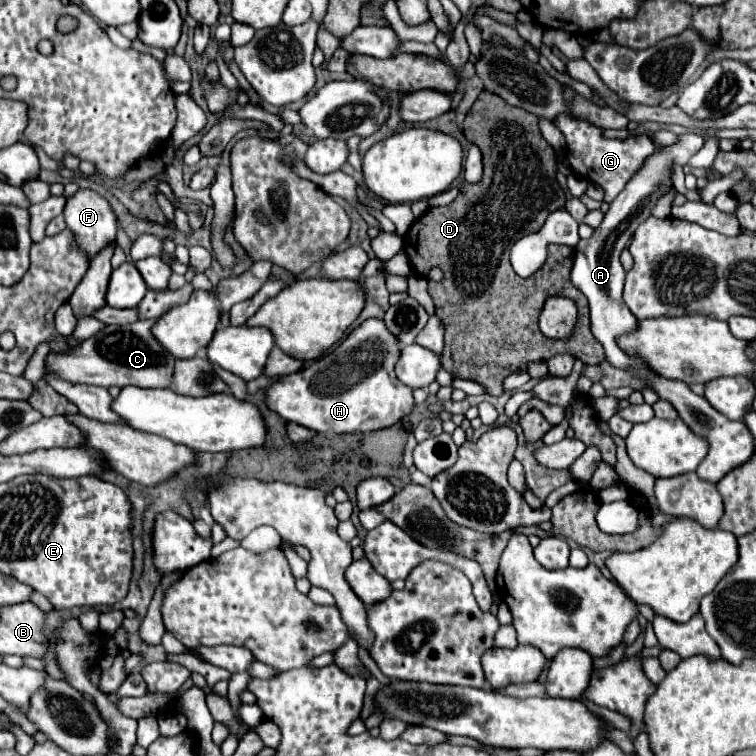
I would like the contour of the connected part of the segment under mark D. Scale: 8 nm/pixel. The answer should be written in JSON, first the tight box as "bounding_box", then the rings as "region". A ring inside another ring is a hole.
{"bounding_box":[404,91,604,395],"region":[[[482,91],[466,113],[464,135],[482,149],[482,181],[466,187],[450,205],[428,209],[404,235],[404,251],[420,277],[426,277],[432,267],[440,267],[444,273],[442,281],[428,281],[436,315],[446,327],[442,367],[454,377],[486,385],[488,395],[502,395],[502,381],[510,373],[528,371],[530,361],[548,361],[558,353],[580,357],[586,365],[604,361],[602,345],[590,333],[588,301],[570,283],[576,249],[550,245],[546,263],[526,281],[518,279],[508,259],[508,247],[516,241],[516,235],[538,231],[546,215],[566,205],[564,191],[554,177],[556,153],[542,137],[538,117],[508,105],[496,93]],[[518,281],[522,283],[520,287],[516,285]],[[514,287],[518,297],[522,293],[522,303],[516,303]],[[550,295],[566,295],[578,305],[576,333],[568,341],[552,341],[538,331],[538,313],[542,311],[542,301]],[[474,297],[486,297],[486,303],[470,307],[468,301]]]}

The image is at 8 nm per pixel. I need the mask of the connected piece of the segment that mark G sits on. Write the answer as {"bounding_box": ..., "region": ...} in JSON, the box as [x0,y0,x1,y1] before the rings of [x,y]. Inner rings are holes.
{"bounding_box":[554,115,656,203],"region":[[[560,115],[554,123],[566,137],[568,161],[570,161],[572,173],[584,177],[586,181],[602,185],[606,203],[616,199],[616,195],[624,189],[628,179],[644,163],[644,157],[652,155],[652,151],[656,149],[654,143],[646,135],[634,135],[634,137],[628,137],[622,141],[620,139],[604,139],[600,135],[600,129],[596,125],[590,125],[588,121],[576,121],[576,119]]]}

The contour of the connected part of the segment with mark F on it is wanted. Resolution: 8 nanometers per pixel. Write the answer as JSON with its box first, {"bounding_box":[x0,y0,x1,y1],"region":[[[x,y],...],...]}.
{"bounding_box":[64,189,116,257],"region":[[[78,189],[68,197],[64,217],[78,245],[90,257],[116,239],[116,215],[108,199],[92,189]]]}

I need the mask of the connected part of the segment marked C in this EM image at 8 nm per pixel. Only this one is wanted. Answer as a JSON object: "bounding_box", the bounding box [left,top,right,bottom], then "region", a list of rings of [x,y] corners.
{"bounding_box":[42,319,176,387],"region":[[[156,319],[134,321],[128,325],[108,325],[90,339],[84,339],[80,345],[70,347],[68,351],[48,353],[44,359],[42,379],[62,379],[68,383],[84,383],[84,385],[100,385],[100,387],[168,387],[174,371],[176,359],[158,345],[152,337],[150,327]]]}

